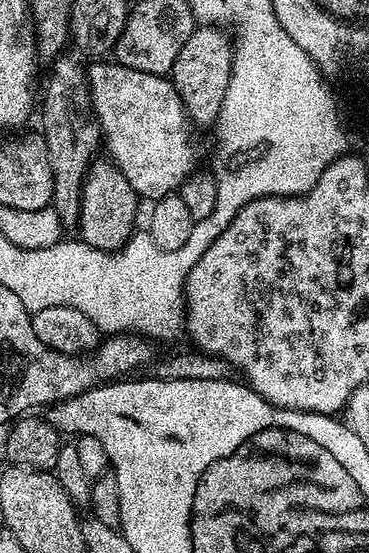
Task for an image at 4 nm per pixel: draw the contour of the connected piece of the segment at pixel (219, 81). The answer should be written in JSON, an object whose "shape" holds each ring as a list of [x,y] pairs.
{"shape":[[[202,24],[193,30],[180,48],[180,56],[172,71],[172,81],[186,109],[186,116],[195,127],[213,127],[224,104],[224,92],[228,92],[228,80],[232,72],[234,48],[232,38],[225,29],[214,24]]]}

